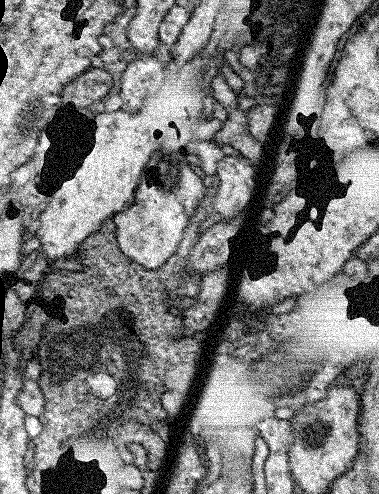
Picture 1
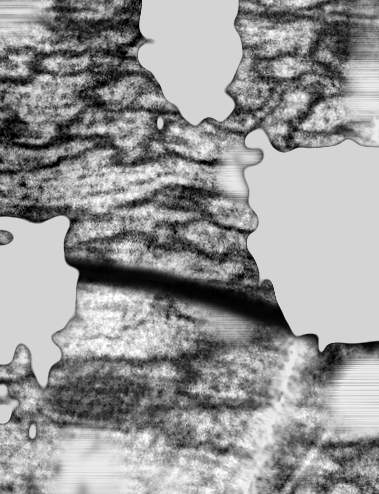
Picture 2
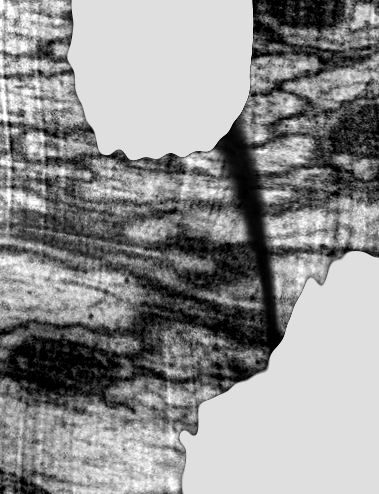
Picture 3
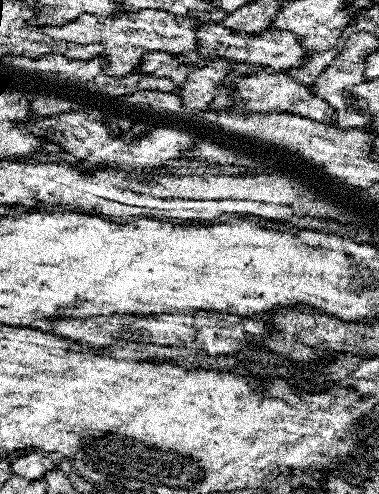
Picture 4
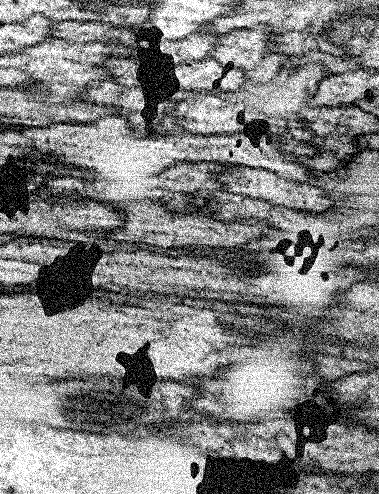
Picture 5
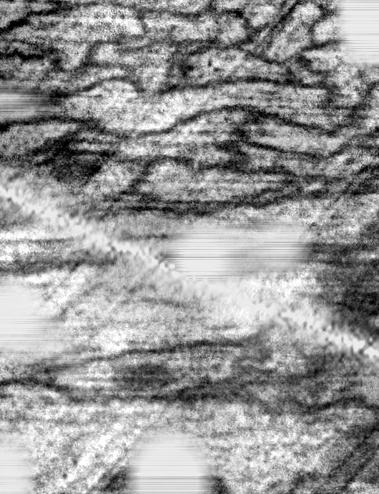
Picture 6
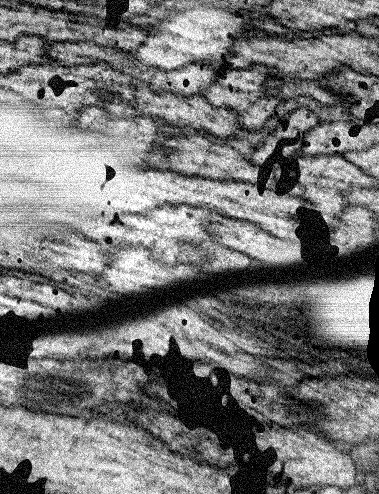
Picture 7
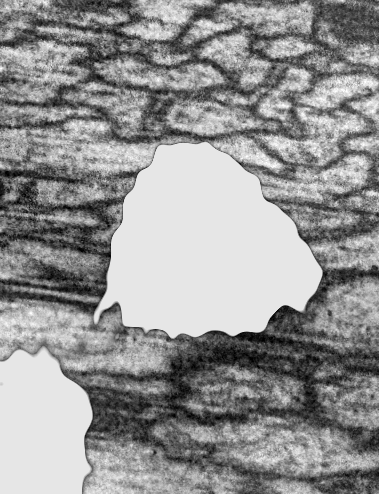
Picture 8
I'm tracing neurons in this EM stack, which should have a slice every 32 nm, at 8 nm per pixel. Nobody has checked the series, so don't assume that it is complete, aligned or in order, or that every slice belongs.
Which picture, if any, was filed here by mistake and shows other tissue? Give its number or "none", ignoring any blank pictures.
1

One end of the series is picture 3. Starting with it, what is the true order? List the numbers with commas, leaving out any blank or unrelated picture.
3, 8, 2, 5, 7, 6, 4

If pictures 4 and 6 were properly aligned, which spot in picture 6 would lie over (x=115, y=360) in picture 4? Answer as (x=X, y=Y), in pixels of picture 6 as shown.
(x=124, y=399)

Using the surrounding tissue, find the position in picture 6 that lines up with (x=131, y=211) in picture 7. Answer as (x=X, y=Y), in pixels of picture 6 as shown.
(x=152, y=132)

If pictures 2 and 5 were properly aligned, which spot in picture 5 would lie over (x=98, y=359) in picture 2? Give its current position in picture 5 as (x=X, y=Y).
(x=99, y=374)

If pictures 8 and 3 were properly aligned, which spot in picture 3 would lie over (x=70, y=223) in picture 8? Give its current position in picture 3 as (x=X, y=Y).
(x=67, y=175)

